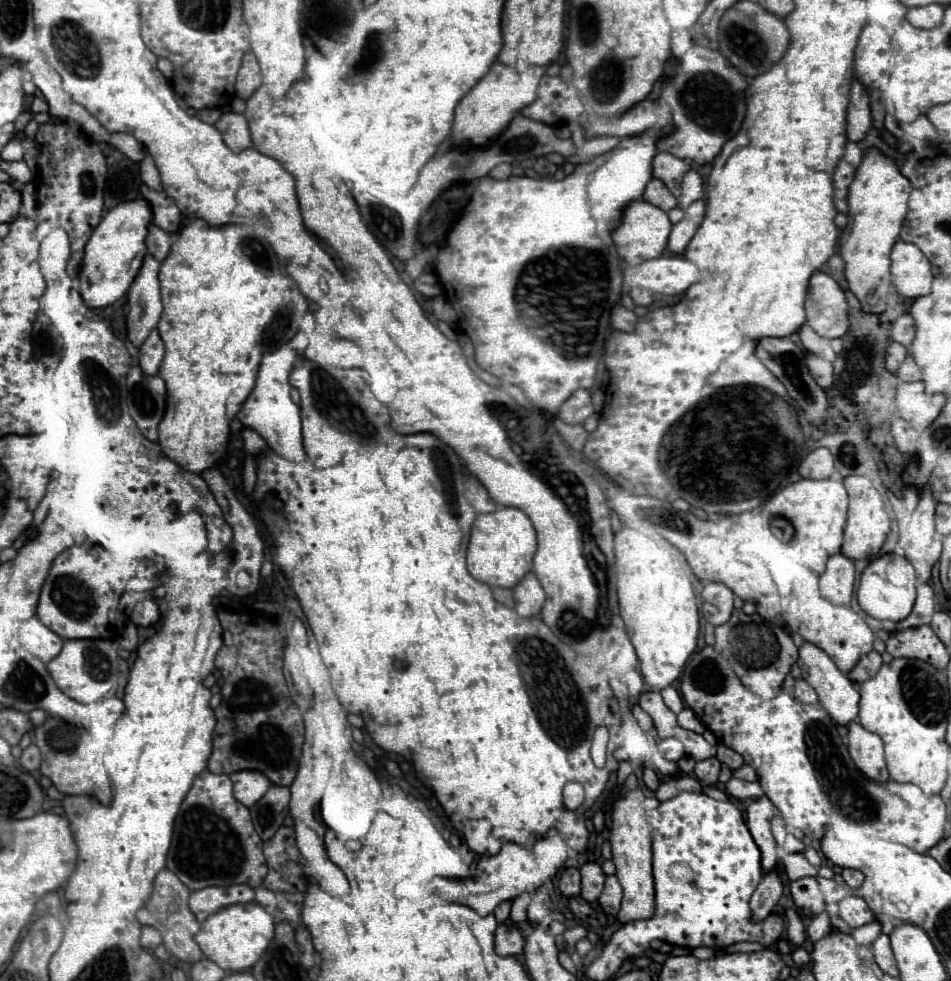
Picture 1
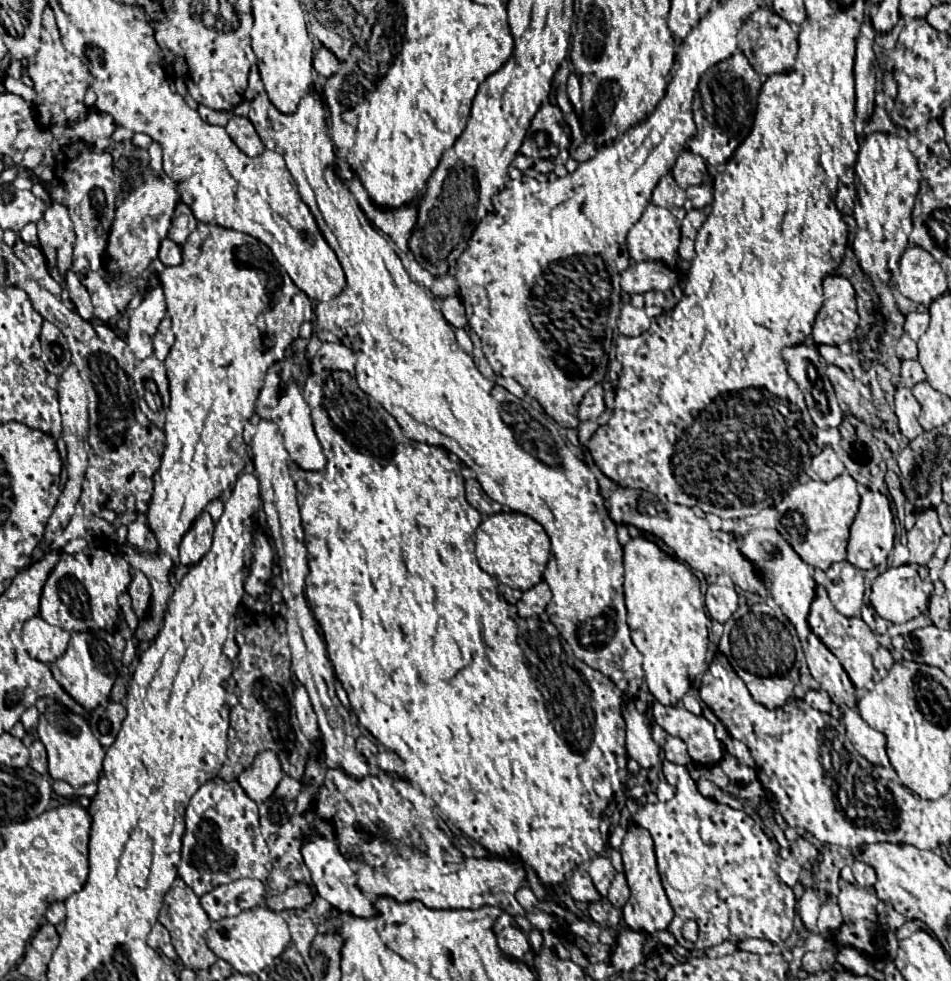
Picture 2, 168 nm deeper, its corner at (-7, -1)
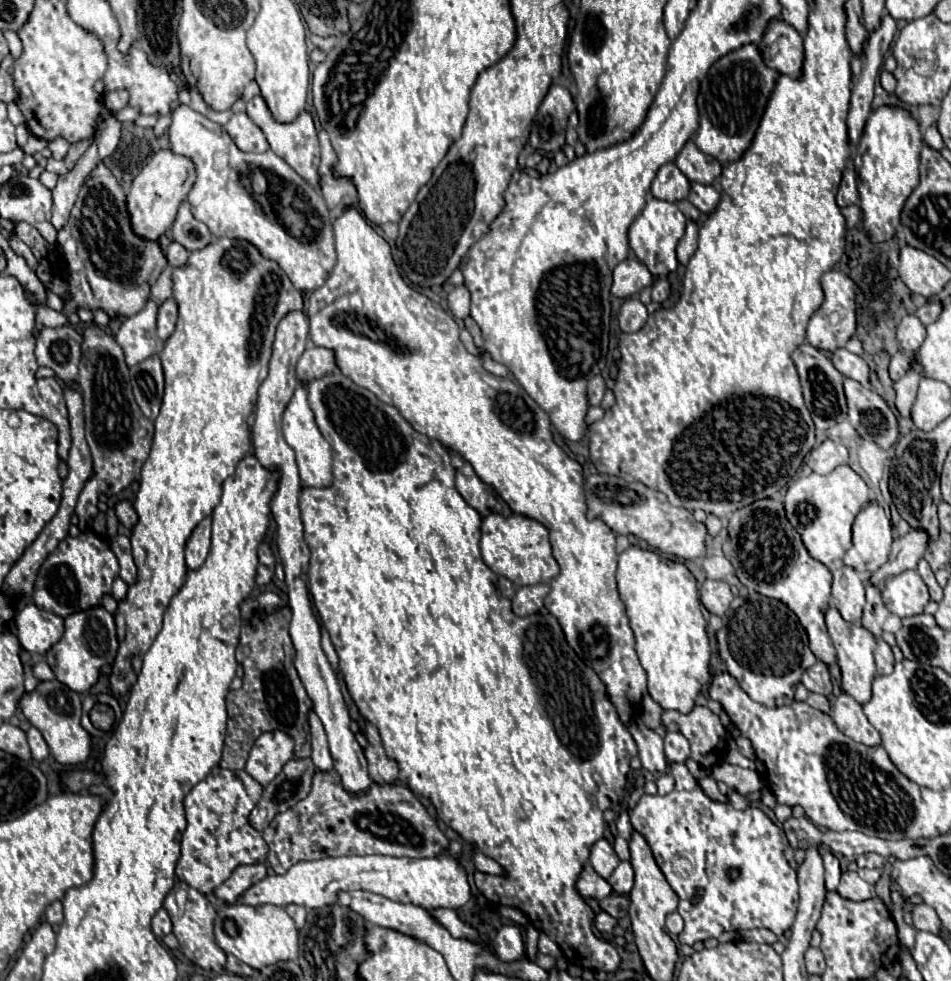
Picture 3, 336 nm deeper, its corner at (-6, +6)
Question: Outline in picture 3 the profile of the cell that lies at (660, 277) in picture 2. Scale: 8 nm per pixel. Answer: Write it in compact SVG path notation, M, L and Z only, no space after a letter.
M629 258L614 268L610 292L616 298L628 298L632 294L638 294L642 288L650 286L652 282L654 278L650 276L648 268L644 268L644 264L640 264L637 259Z

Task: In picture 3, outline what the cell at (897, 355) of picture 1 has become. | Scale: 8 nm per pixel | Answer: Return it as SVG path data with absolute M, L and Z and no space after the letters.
M908 314L902 318L902 322L898 324L898 342L902 346L902 350L906 352L916 352L920 348L920 344L924 342L924 324L914 316L914 314Z

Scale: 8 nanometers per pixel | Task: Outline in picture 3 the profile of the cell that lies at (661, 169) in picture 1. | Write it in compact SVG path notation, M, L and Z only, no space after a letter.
M688 140L688 144L676 156L676 166L684 172L684 176L688 176L690 182L698 184L712 184L722 172L722 166L712 156L706 156L702 150L698 150L692 140Z

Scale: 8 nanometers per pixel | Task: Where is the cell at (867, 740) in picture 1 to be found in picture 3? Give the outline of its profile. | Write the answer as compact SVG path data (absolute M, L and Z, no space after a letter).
M840 694L836 698L836 704L832 708L832 720L840 732L844 732L848 738L866 744L876 746L880 744L878 730L868 722L866 714L862 712L862 706L848 694Z

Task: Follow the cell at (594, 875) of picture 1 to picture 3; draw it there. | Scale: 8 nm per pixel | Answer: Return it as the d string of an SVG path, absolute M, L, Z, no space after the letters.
M600 838L594 846L592 846L592 852L590 852L590 864L594 866L594 870L604 876L604 878L610 878L610 874L614 872L614 868L620 864L612 844L606 840L606 838Z

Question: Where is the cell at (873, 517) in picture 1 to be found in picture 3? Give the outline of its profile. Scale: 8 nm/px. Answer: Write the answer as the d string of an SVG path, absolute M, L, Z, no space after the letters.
M868 504L854 522L852 548L844 556L844 564L856 572L876 572L890 554L892 522L878 504Z

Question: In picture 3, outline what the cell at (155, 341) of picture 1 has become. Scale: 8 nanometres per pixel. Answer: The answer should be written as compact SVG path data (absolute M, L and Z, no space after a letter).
M168 298L168 300L160 302L158 304L158 336L162 340L166 340L174 332L176 320L178 320L176 300L174 298Z

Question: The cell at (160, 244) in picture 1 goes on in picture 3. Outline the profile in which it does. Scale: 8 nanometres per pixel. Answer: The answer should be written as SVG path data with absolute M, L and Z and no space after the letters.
M172 242L172 244L166 248L166 258L168 258L168 264L170 264L172 268L184 266L184 264L188 262L188 256L190 256L190 252L188 252L184 246L176 244L176 242Z

